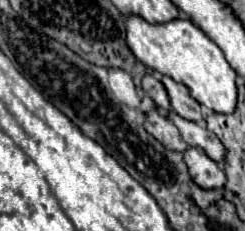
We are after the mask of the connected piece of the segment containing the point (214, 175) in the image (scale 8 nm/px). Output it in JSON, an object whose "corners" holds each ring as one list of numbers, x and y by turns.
{"corners":[[189,148,183,152,189,174,201,188,223,188,225,172,213,162,201,148]]}

